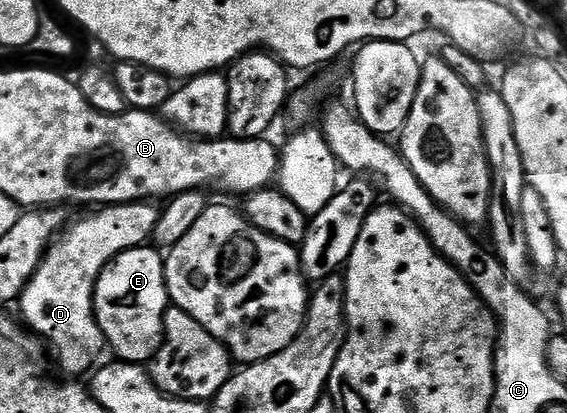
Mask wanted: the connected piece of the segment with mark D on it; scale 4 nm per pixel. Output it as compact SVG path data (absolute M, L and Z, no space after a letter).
M150 200L122 202L118 206L98 208L87 213L90 214L87 218L82 218L79 222L72 223L71 226L69 223L46 247L41 264L22 289L20 318L45 343L53 365L55 362L66 373L63 375L78 376L74 374L82 374L86 369L89 371L99 361L97 360L98 353L104 350L106 337L102 335L98 317L94 314L94 283L97 282L100 272L116 255L123 254L125 250L131 250L137 246L147 245L151 241L159 213L159 207Z

